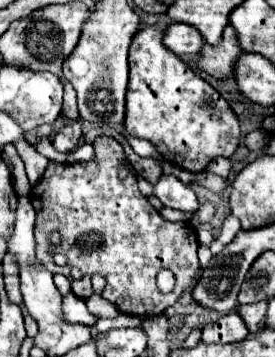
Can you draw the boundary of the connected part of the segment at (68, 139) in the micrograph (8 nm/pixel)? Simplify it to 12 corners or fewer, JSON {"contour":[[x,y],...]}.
{"contour":[[64,125],[54,137],[54,149],[68,153],[78,147],[82,125]]}

